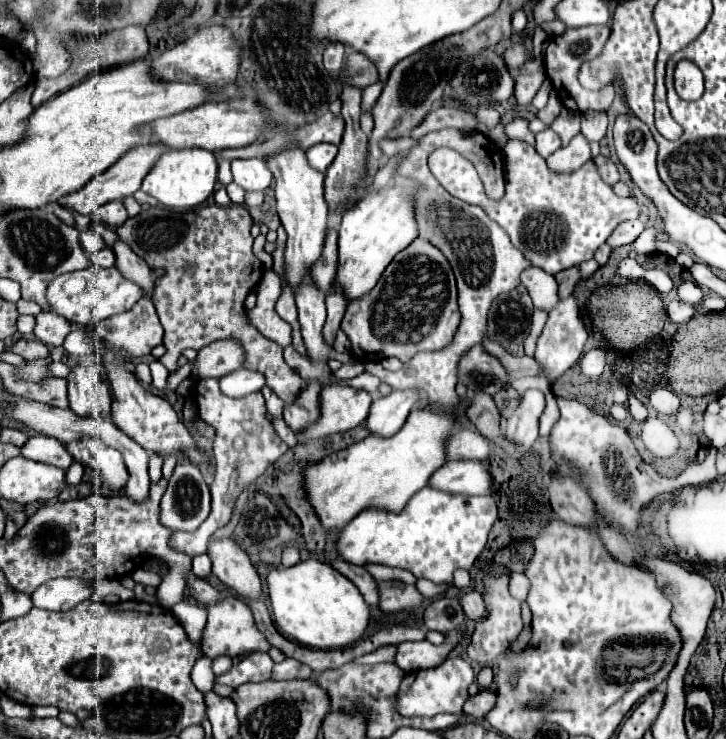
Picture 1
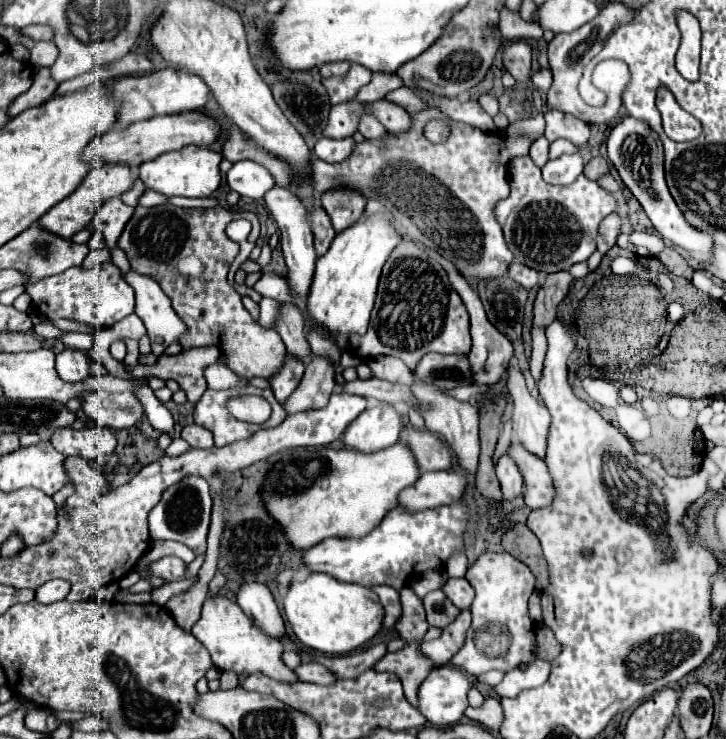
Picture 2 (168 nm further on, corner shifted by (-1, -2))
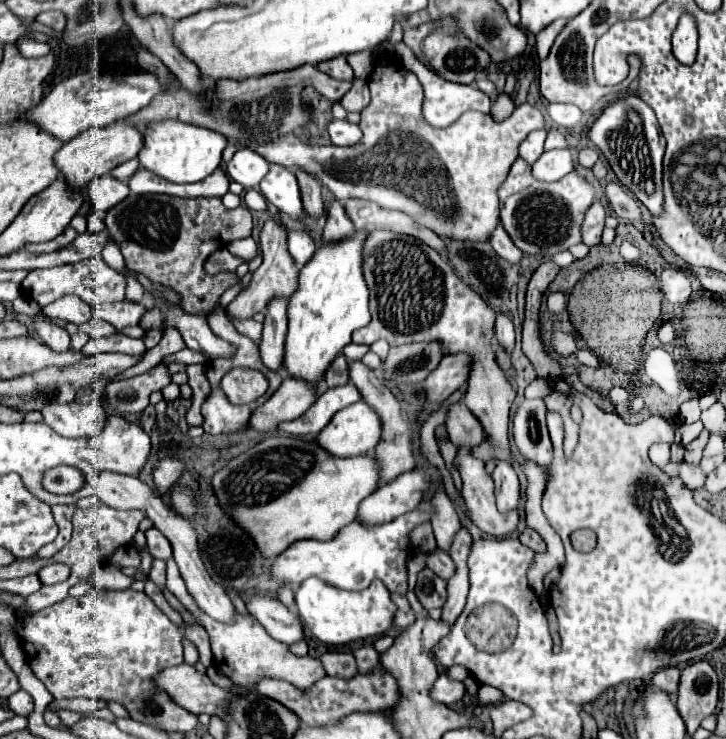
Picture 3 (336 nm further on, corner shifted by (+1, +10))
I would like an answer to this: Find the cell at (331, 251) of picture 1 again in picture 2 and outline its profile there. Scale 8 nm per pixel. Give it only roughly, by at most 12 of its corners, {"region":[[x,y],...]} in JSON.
{"region":[[315,202],[311,228],[317,256],[327,252],[335,230],[327,212]]}

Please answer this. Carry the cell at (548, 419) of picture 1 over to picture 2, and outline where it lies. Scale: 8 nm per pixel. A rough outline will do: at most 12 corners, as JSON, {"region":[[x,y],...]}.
{"region":[[511,360],[507,388],[515,402],[513,434],[545,458],[551,416],[531,398]]}

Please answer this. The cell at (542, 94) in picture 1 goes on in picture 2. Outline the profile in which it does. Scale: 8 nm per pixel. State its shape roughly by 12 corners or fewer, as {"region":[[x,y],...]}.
{"region":[[539,68],[531,76],[535,88],[545,94],[551,86],[551,70]]}

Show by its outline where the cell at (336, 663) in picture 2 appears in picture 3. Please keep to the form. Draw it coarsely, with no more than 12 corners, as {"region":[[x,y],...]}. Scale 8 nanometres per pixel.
{"region":[[371,644],[353,650],[359,672],[379,664],[379,652]]}

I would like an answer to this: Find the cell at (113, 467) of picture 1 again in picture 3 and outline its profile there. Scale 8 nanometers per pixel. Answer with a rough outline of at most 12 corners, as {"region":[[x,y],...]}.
{"region":[[101,400],[49,404],[41,414],[67,438],[97,436],[107,424]]}

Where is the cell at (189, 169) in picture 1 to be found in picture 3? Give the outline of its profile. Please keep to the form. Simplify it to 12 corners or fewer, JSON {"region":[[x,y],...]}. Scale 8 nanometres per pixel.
{"region":[[161,120],[139,152],[143,168],[175,184],[205,180],[227,138]]}

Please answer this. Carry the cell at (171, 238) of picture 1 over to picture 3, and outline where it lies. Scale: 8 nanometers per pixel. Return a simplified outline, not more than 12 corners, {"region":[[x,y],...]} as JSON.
{"region":[[129,194],[105,214],[129,270],[209,314],[235,272],[207,258],[251,236],[247,206]]}

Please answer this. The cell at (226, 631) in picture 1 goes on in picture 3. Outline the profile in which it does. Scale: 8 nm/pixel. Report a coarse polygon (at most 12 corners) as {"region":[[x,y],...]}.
{"region":[[173,558],[167,588],[211,636],[213,664],[235,686],[259,678],[309,688],[325,676],[317,658],[291,654],[253,616],[209,618]]}

